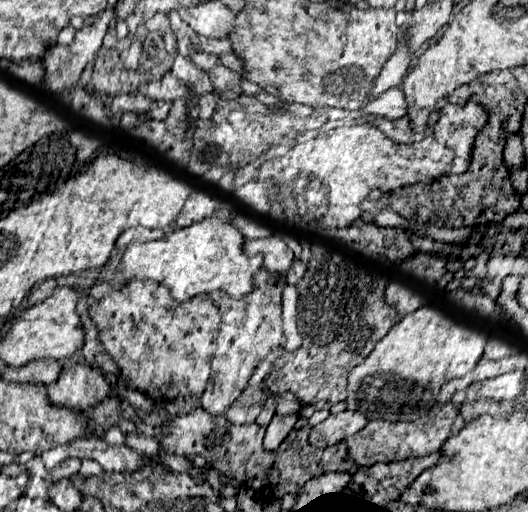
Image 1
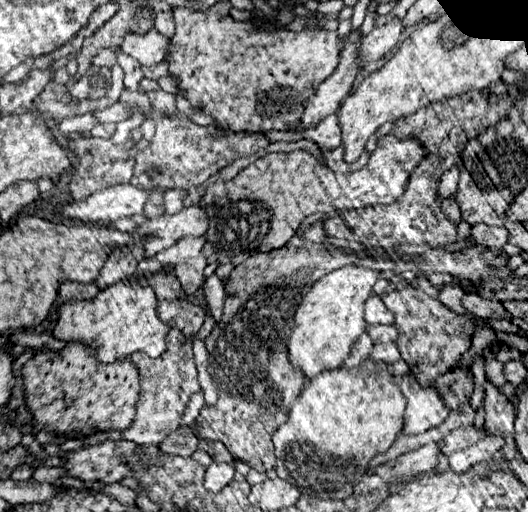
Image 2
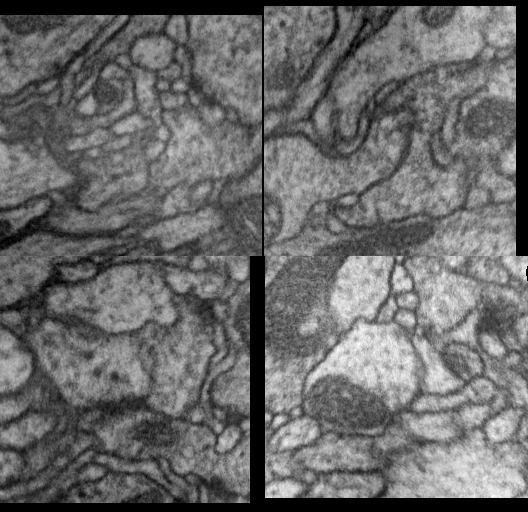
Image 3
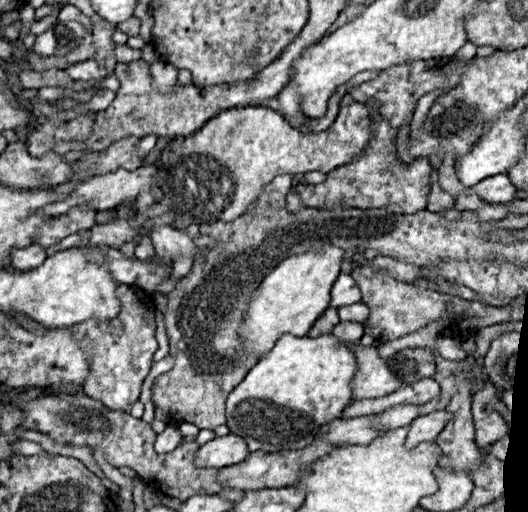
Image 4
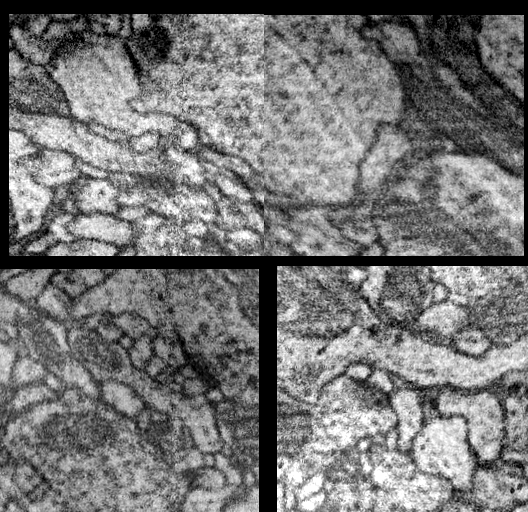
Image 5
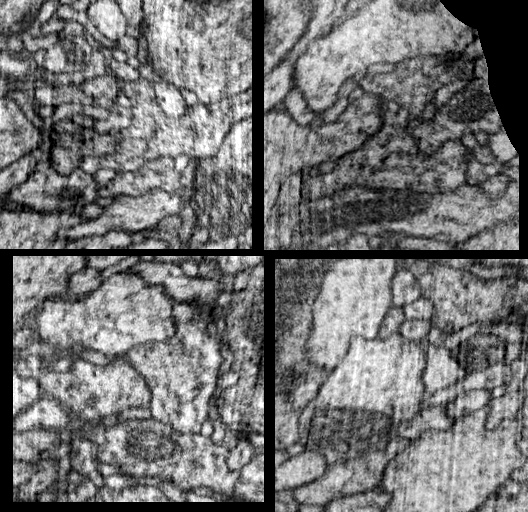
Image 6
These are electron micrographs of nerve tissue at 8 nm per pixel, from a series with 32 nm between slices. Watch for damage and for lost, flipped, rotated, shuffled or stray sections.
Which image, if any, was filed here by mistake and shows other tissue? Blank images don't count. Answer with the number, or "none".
5

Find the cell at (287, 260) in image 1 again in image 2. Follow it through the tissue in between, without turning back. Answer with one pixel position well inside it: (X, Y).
(186, 317)

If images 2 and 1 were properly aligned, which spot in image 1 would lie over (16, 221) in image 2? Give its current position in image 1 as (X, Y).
(91, 161)

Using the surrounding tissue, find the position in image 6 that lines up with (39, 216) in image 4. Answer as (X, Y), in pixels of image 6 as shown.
(70, 237)

